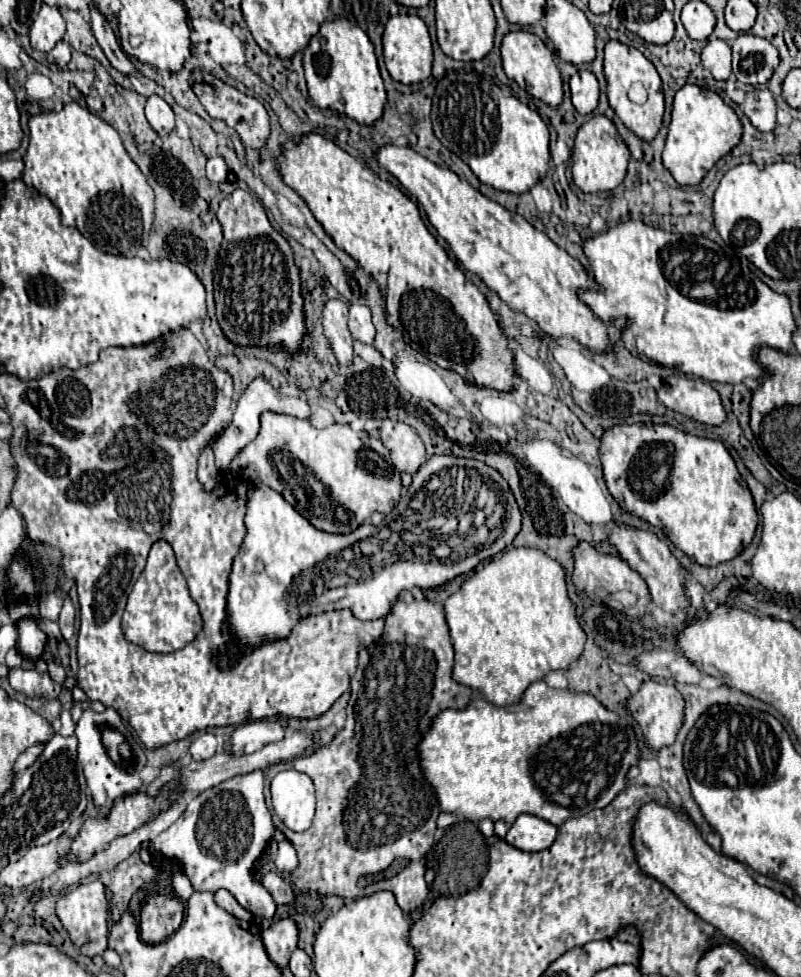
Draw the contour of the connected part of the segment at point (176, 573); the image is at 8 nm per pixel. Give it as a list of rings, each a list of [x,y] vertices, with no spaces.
[[[156,541],[150,549],[146,567],[128,595],[128,605],[122,617],[124,637],[154,653],[172,653],[186,647],[202,631],[198,605],[188,593],[186,579],[176,563],[176,555],[166,541]]]

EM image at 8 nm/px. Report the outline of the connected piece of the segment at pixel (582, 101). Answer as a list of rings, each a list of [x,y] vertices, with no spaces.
[[[580,69],[576,77],[570,79],[570,89],[572,89],[572,103],[580,115],[590,115],[600,97],[600,87],[598,79],[594,77],[592,71]]]

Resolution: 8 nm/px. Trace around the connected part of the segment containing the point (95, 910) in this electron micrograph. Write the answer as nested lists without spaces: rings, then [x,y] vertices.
[[[100,879],[70,887],[66,893],[62,893],[56,903],[56,915],[60,917],[62,925],[68,929],[72,943],[80,949],[80,953],[94,957],[106,949],[108,945],[108,899],[106,899],[106,889]]]

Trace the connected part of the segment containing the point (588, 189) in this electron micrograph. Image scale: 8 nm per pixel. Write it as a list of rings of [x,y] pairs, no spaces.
[[[594,115],[578,129],[574,141],[574,155],[571,161],[572,181],[584,193],[612,191],[624,181],[628,159],[630,159],[628,147],[620,139],[614,123],[604,115]]]

